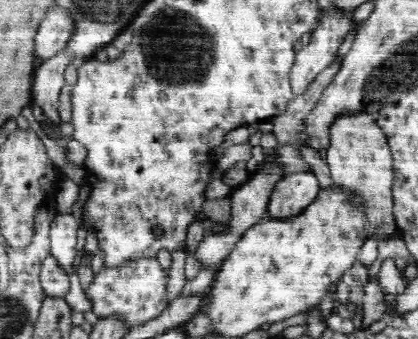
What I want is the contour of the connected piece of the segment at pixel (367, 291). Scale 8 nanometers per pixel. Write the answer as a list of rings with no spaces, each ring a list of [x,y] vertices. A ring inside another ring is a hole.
[[[380,271],[373,281],[367,282],[364,286],[362,308],[364,309],[364,323],[373,323],[388,319],[392,314],[389,303],[387,303],[388,291],[380,281]]]

